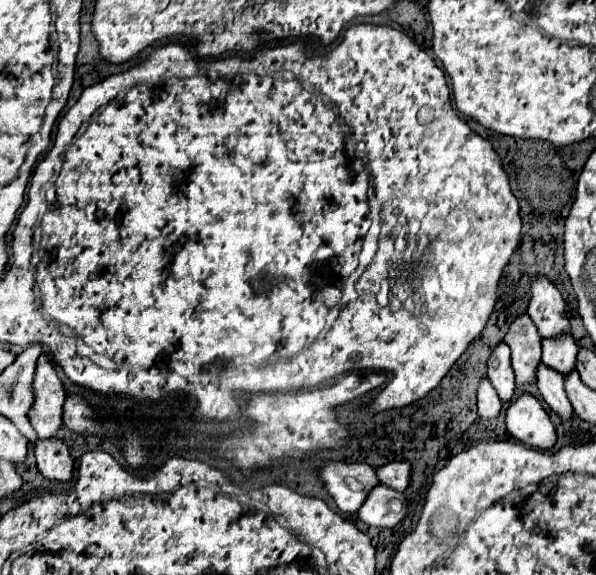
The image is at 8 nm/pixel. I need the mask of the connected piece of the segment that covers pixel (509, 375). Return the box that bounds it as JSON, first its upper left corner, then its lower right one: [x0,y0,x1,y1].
[488,343,514,403]

